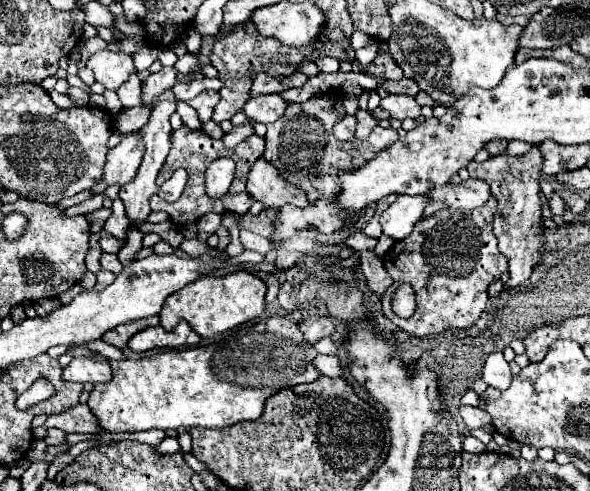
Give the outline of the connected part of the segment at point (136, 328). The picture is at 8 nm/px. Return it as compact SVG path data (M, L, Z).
M158 316L134 320L134 322L122 324L122 326L118 326L118 328L112 328L110 332L106 332L106 336L102 336L102 340L108 342L108 344L112 344L112 346L116 346L116 348L122 348L122 346L128 344L128 340L130 340L136 332L140 332L140 330L144 330L144 328L148 328L148 326L158 326L158 324L160 324L160 318L158 318Z

